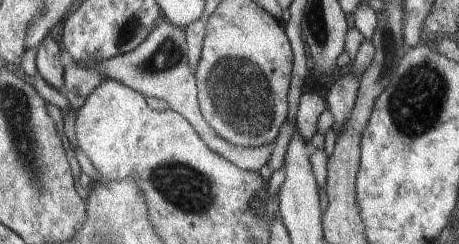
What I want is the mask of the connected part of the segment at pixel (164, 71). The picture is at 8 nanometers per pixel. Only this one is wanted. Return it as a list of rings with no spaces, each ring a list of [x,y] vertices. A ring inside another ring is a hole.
[[[163,19],[159,27],[156,28],[155,33],[136,51],[110,58],[110,60],[102,60],[98,64],[90,64],[89,68],[100,70],[105,79],[118,80],[118,82],[122,82],[133,90],[144,94],[147,98],[155,97],[168,102],[171,105],[171,109],[180,112],[194,124],[200,137],[217,154],[223,155],[224,159],[235,163],[240,169],[256,173],[260,172],[264,166],[270,164],[270,158],[272,158],[272,154],[276,150],[276,144],[260,146],[260,148],[244,148],[244,146],[231,144],[228,140],[218,135],[218,132],[212,128],[202,112],[197,77],[190,66],[188,52],[189,44],[185,30],[167,19]]]

